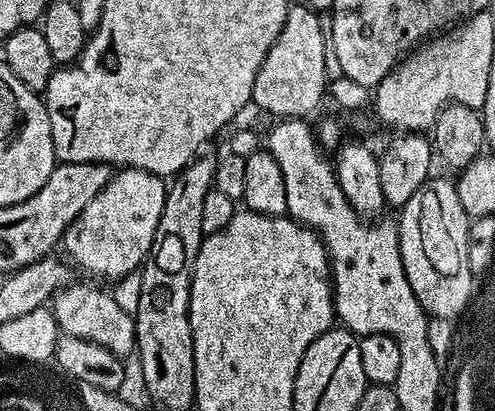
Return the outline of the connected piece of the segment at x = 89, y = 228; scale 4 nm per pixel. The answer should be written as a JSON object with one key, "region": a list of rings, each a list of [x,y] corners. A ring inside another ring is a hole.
{"region":[[[122,168],[111,173],[108,184],[88,203],[84,212],[80,212],[64,235],[69,261],[77,269],[79,266],[98,278],[111,280],[122,279],[126,274],[137,271],[154,249],[154,237],[164,212],[167,189],[163,175],[147,170]]]}

